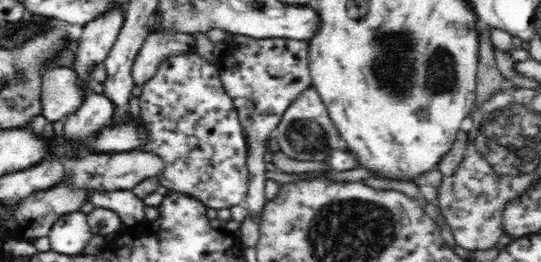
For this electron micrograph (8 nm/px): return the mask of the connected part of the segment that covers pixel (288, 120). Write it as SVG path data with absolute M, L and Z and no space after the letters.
M313 86L304 90L282 114L278 127L271 132L271 138L277 140L281 152L285 152L293 160L315 160L325 162L334 151L346 151L341 135L335 129L330 119L328 108L322 101L320 94Z

